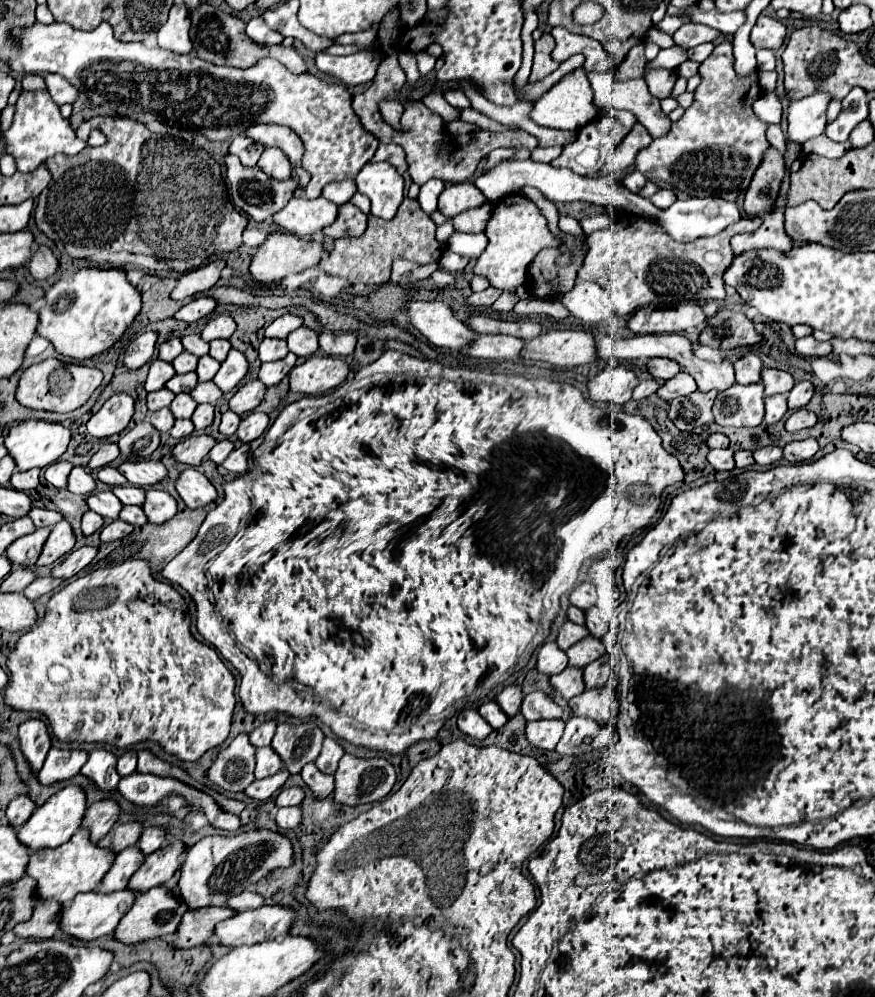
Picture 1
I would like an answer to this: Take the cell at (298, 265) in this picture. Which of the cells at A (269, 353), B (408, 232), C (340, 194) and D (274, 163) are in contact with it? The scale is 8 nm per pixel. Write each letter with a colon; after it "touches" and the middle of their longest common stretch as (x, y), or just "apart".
A: apart
B: touches (320, 260)
C: apart
D: apart

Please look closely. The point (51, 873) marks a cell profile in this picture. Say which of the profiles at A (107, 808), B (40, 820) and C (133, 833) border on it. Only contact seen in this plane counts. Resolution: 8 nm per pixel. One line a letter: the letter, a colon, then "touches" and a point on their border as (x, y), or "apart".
A: touches (89, 834)
B: touches (56, 846)
C: touches (106, 847)

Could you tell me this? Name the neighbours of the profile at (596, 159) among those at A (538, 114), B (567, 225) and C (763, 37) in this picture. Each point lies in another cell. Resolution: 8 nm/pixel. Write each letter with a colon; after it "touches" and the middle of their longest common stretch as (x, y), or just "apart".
A: touches (587, 124)
B: apart
C: apart

